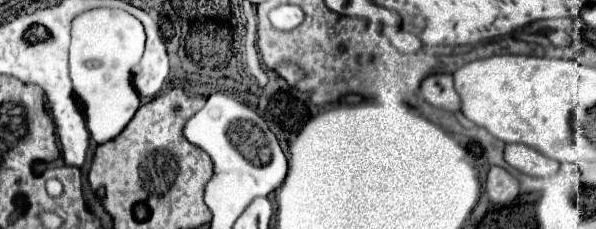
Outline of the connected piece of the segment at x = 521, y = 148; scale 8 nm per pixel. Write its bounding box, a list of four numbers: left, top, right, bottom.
[504,144,560,178]

